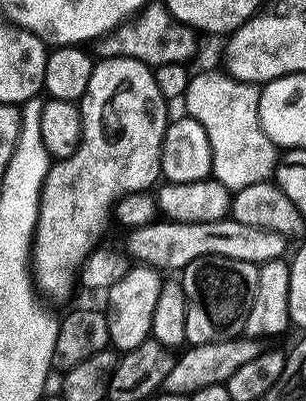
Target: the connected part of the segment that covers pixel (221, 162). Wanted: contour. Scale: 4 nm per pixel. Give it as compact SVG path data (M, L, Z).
M201 71L198 75L196 72L190 78L183 100L184 114L207 129L213 158L212 178L219 180L231 193L236 193L247 185L266 182L274 174L279 148L261 128L260 90L254 84L218 71Z

